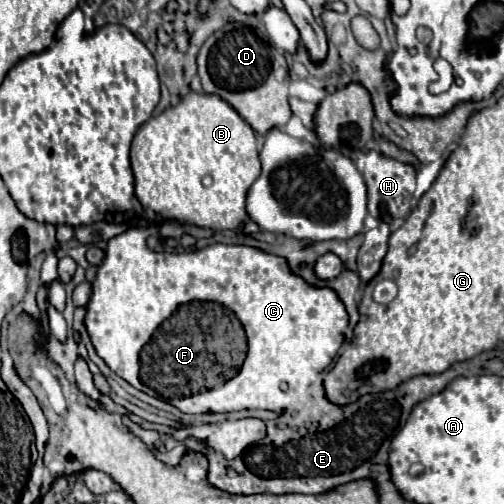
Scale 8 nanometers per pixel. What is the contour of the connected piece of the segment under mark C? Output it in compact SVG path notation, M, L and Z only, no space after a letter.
M150 224L146 228L133 226L109 239L105 259L99 265L97 277L93 281L93 293L87 303L85 317L85 325L97 349L97 355L129 385L141 391L149 391L149 387L145 387L139 379L139 351L153 335L149 333L149 327L155 325L157 329L179 305L187 301L215 301L229 307L239 317L249 343L247 359L241 371L225 385L209 389L207 393L199 393L197 397L171 399L171 405L175 405L181 413L231 413L243 409L271 409L276 413L295 411L295 407L307 399L309 387L317 379L323 381L324 376L318 375L326 373L343 343L353 338L353 331L349 328L349 315L339 295L329 287L309 285L289 269L287 259L265 253L257 247L213 243L203 249L181 253L155 253L147 247L146 238L158 233L157 225Z

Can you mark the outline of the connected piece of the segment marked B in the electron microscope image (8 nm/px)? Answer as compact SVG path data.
M195 91L139 127L131 145L131 167L135 175L135 193L151 223L179 221L205 229L237 229L243 223L247 217L247 191L261 171L255 131L247 121L221 97Z

